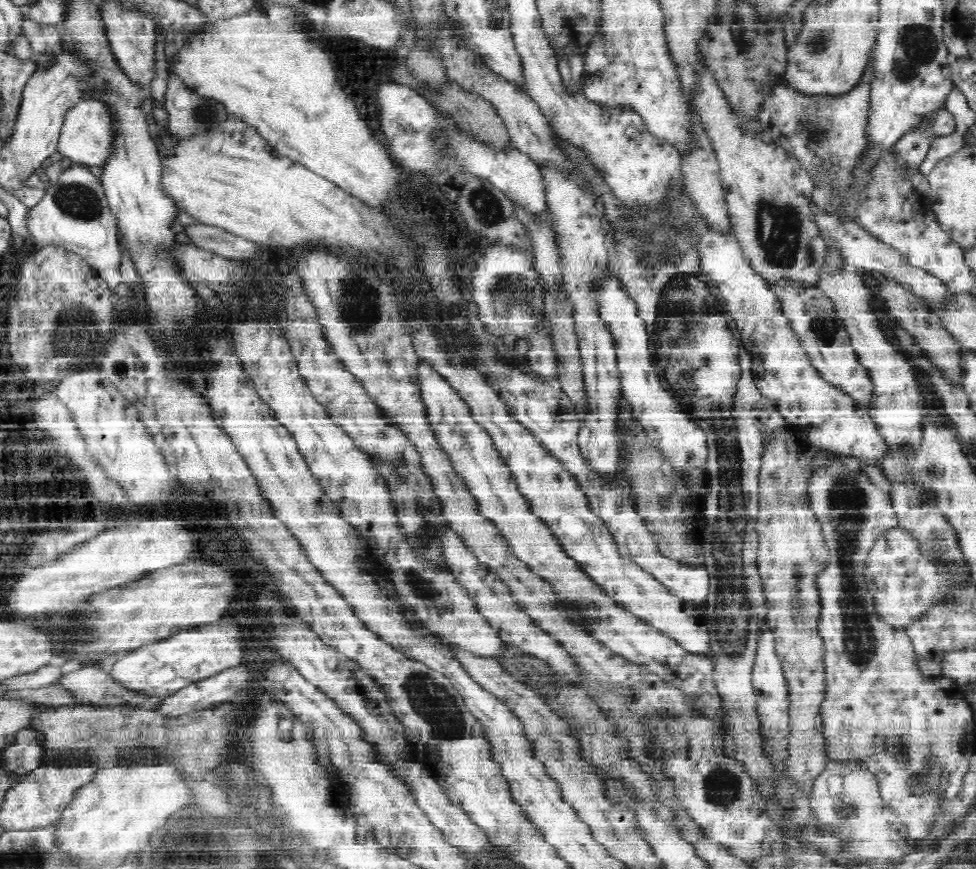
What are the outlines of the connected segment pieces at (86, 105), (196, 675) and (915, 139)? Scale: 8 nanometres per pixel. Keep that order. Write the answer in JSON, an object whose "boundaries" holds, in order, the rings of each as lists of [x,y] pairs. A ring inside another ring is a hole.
{"boundaries":[[[[80,100],[62,118],[62,126],[59,130],[56,149],[58,154],[70,158],[73,162],[83,162],[89,166],[100,166],[108,154],[111,153],[112,145],[112,121],[109,111],[104,104],[96,100]]],[[[212,624],[196,630],[178,632],[176,636],[128,652],[114,666],[107,666],[110,668],[108,675],[122,689],[132,692],[132,695],[136,693],[141,700],[168,697],[196,680],[210,678],[243,663],[246,654],[244,642],[242,638],[234,638],[234,636],[240,636],[240,630],[232,624]]],[[[945,105],[925,113],[914,128],[908,128],[891,150],[896,159],[896,181],[903,181],[918,171],[931,151],[935,137],[952,134],[955,128],[954,116]]]]}

